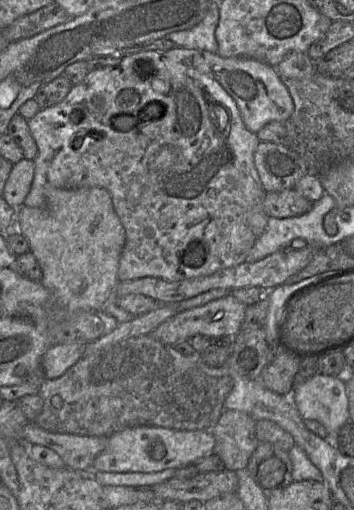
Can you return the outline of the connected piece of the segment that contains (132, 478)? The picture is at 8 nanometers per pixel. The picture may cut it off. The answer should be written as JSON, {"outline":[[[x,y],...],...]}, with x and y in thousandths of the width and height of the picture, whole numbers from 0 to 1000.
{"outline":[[[469,920],[432,927],[328,927],[328,925],[268,925],[271,941],[288,953],[367,953],[398,955],[466,945],[494,935],[497,920]]]}

